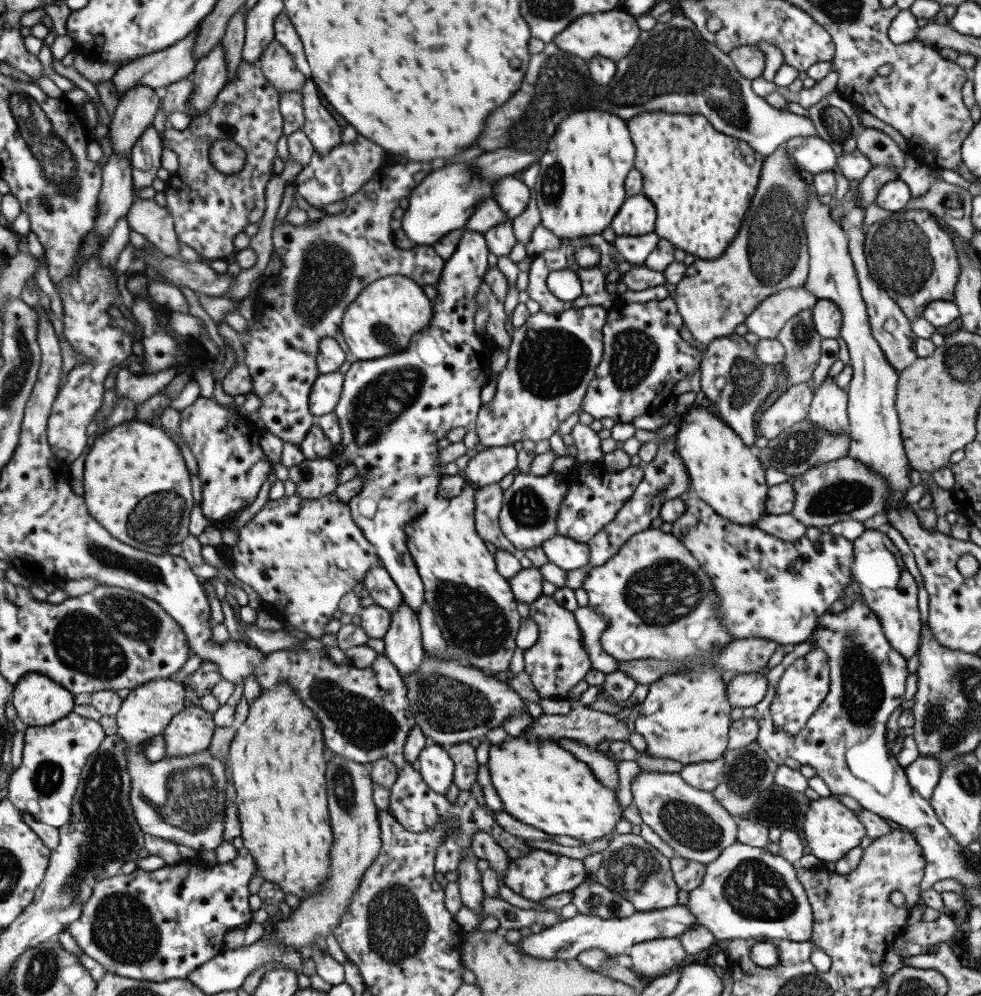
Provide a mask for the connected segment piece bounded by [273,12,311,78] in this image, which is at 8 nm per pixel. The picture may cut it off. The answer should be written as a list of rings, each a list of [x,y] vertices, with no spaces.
[[[280,13],[273,24],[275,30],[275,39],[293,56],[294,62],[300,72],[303,72],[307,78],[311,76],[311,68],[307,61],[300,37],[290,22],[288,15]]]

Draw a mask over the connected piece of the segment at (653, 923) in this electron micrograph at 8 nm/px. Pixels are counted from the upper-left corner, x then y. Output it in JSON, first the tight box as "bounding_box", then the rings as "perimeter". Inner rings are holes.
{"bounding_box":[517,904,699,961],"perimeter":[[[680,904],[665,909],[636,911],[628,918],[604,919],[594,915],[577,913],[573,918],[563,919],[558,924],[542,929],[537,934],[523,936],[517,942],[517,946],[520,946],[522,953],[536,959],[566,961],[576,959],[578,954],[592,950],[592,948],[598,948],[598,950],[606,952],[612,959],[616,959],[627,956],[633,944],[655,938],[679,937],[689,930],[698,928],[699,925],[697,918],[684,905]]]}

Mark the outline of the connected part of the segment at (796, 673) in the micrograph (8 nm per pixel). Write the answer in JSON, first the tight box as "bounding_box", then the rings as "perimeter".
{"bounding_box":[770,648,829,736],"perimeter":[[[813,648],[804,658],[795,660],[782,674],[772,703],[770,716],[774,726],[785,730],[788,736],[796,736],[799,730],[808,724],[810,716],[822,704],[829,692],[829,662],[827,654],[819,648]]]}

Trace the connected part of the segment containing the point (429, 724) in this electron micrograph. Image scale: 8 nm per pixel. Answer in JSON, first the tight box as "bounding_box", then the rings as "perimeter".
{"bounding_box":[404,650,526,747],"perimeter":[[[425,650],[420,670],[404,680],[410,711],[416,725],[436,745],[452,747],[474,738],[484,739],[488,730],[498,728],[508,717],[526,710],[522,698],[507,682],[500,682],[491,673],[463,665],[456,659],[435,659]]]}

